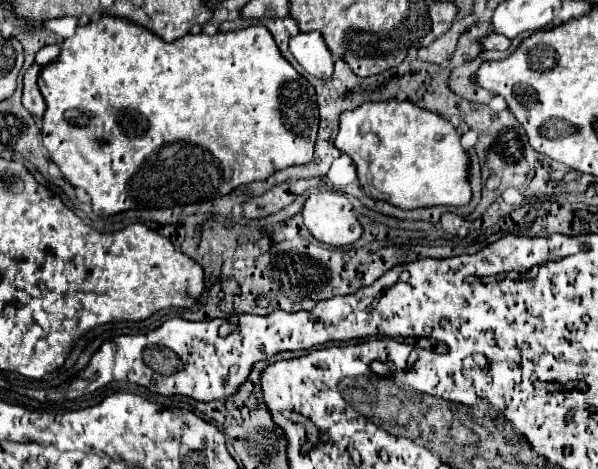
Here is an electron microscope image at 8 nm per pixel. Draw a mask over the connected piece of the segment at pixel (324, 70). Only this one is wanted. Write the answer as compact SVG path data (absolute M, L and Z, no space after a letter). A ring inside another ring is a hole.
M319 32L297 34L289 40L289 52L313 76L329 78L333 74L333 56Z

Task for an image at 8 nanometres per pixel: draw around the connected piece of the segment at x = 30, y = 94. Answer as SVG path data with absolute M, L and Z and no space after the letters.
M31 64L31 68L25 72L25 78L23 78L23 106L37 118L41 118L45 112L45 100L37 86L39 72L41 72L41 66Z

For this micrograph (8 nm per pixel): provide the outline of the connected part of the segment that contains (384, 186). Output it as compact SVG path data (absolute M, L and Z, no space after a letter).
M409 100L365 102L351 112L343 112L335 146L353 158L363 190L377 200L391 202L393 206L399 206L403 210L423 206L465 206L471 200L471 186L467 182L469 158L459 142L457 130L439 114L417 108Z

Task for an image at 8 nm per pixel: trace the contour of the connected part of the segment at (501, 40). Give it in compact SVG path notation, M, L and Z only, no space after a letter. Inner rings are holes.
M491 32L489 36L481 38L479 44L481 44L483 50L507 50L511 46L511 40L507 36L501 36L497 32Z

